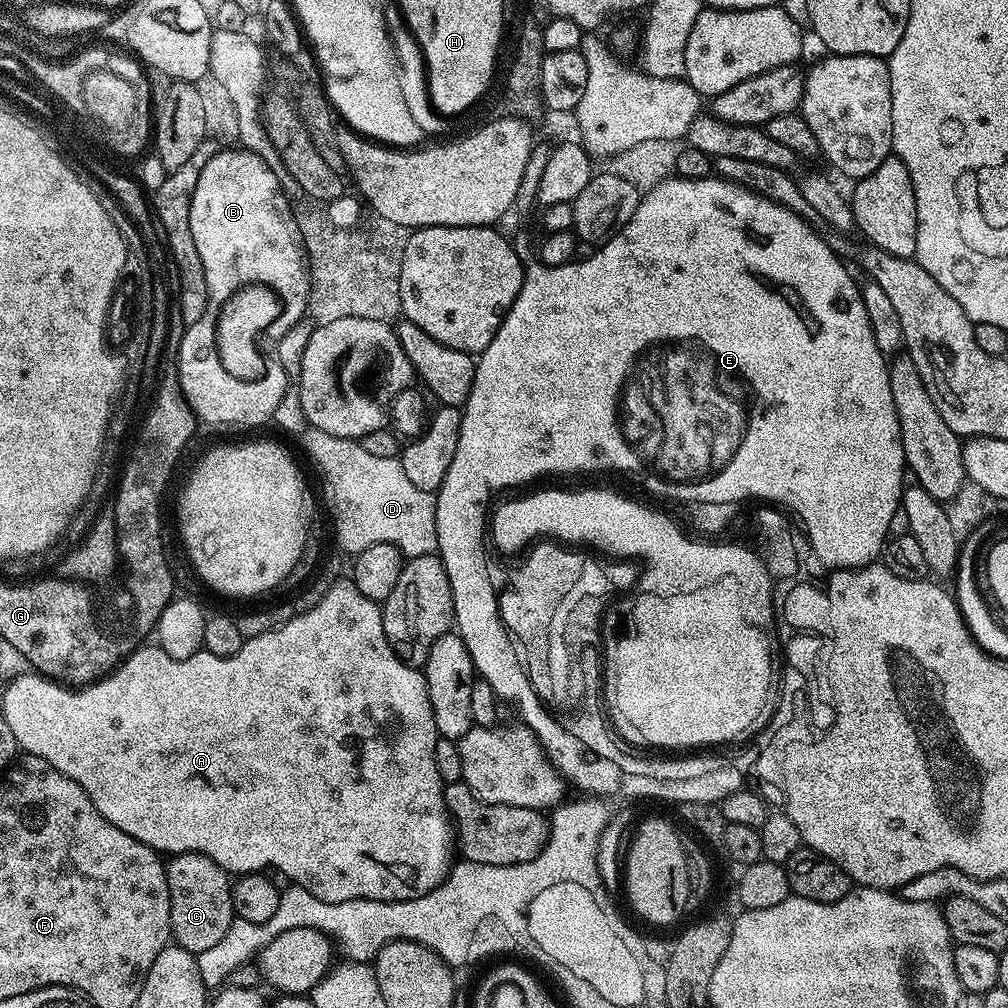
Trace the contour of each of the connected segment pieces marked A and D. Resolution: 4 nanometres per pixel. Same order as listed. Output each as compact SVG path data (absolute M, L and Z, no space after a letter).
M337 582L318 602L318 606L307 611L306 614L294 617L293 620L286 622L281 628L274 629L273 632L247 637L244 645L232 657L215 657L214 654L201 650L190 658L179 660L178 658L170 658L170 654L166 654L159 646L148 647L137 648L135 652L130 653L128 657L120 661L120 667L116 671L109 672L103 680L98 680L95 684L87 685L79 690L61 686L55 680L47 679L39 674L27 674L11 681L7 685L8 689L4 692L2 715L6 718L6 726L10 726L10 734L14 734L17 745L27 755L37 756L50 762L50 766L54 766L54 770L58 770L62 774L66 774L66 778L78 782L78 786L82 786L82 790L86 790L90 802L94 802L98 814L102 814L102 818L106 818L106 822L114 822L114 826L118 826L118 830L126 830L126 834L130 834L130 838L138 838L138 842L150 846L155 852L161 854L197 852L214 862L218 862L218 866L222 866L224 871L229 874L264 872L265 870L272 870L268 868L277 868L282 875L292 879L289 881L295 887L310 890L310 894L314 894L314 898L325 900L331 904L346 902L347 900L413 900L422 894L430 894L430 890L437 888L448 877L449 872L454 867L454 859L452 860L454 823L444 801L445 785L440 781L438 766L434 764L434 746L438 739L438 733L434 726L434 710L430 706L430 694L424 681L424 673L419 668L411 668L409 664L398 658L398 654L392 648L391 642L388 641L388 635L384 629L384 614L381 605L377 601L366 598L366 594L362 594L362 590L358 590L355 584Z
M307 427L303 434L304 448L309 456L313 459L312 464L316 467L316 472L320 475L320 480L324 483L324 496L328 499L328 508L332 511L332 520L336 523L336 540L339 551L344 554L359 554L362 550L366 550L370 546L378 546L379 544L392 544L395 548L399 548L401 554L406 558L414 556L430 556L438 549L438 526L436 525L436 498L433 493L426 490L418 490L418 486L414 486L414 482L410 482L410 478L406 478L406 470L402 470L400 461L397 458L379 458L367 453L357 440L338 438L336 435L328 434L324 430L318 430L314 427Z

